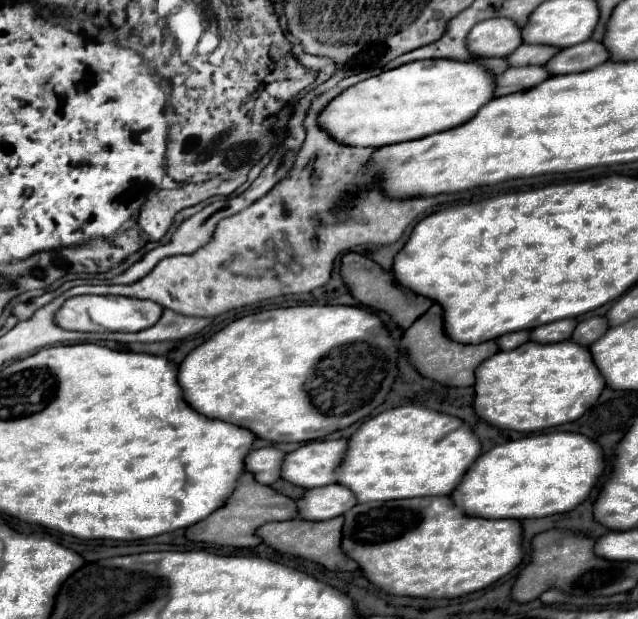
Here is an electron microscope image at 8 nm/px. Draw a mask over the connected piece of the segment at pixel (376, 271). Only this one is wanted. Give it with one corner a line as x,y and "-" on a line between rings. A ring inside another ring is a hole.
347,253
343,259
341,259
341,273
343,273
343,279
345,283
349,285
351,293
367,307
371,309
377,309
377,311
385,311
391,315
393,321
397,321
399,327
407,329
411,327
431,305
433,301
429,297
423,297
423,295
417,295
413,293
411,289
407,287
401,287
393,273
391,271
385,271
381,265
377,265
373,259
369,259
367,255
363,253

